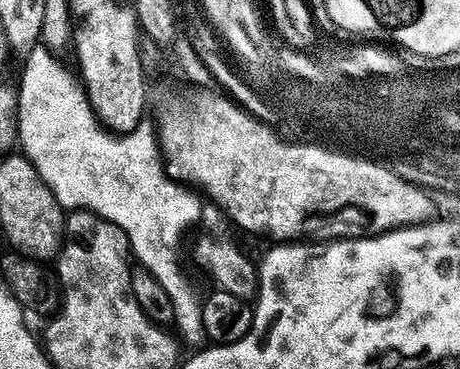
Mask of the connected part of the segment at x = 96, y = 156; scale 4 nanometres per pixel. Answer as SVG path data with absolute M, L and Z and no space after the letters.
M37 46L23 57L24 69L20 72L16 98L16 131L22 154L34 166L34 170L38 170L42 182L50 186L61 208L98 214L114 222L114 226L128 235L135 263L152 274L169 295L178 336L180 331L179 339L184 339L189 344L189 349L199 350L205 347L208 340L202 326L202 300L199 295L196 297L191 282L180 269L176 247L180 244L180 235L199 218L201 197L191 187L170 179L168 171L164 169L164 158L160 154L155 127L151 123L141 122L137 128L123 134L108 131L94 114L77 73L73 69L71 72L56 56L59 55L53 49Z

